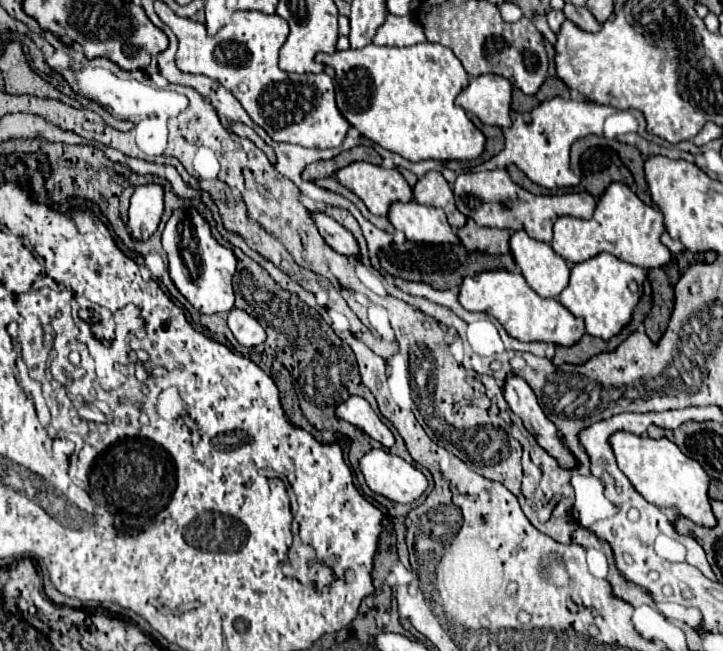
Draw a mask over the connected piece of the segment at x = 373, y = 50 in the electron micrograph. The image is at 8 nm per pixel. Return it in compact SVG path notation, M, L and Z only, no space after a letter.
M367 44L361 50L343 50L335 54L319 52L317 62L333 66L335 70L335 98L343 118L355 126L365 138L391 150L411 162L421 160L473 160L483 152L485 136L467 118L463 108L455 108L457 94L469 84L469 76L463 70L457 56L441 44L413 44L409 48L387 48Z

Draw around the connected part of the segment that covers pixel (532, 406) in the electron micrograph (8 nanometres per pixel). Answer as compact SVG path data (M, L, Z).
M507 374L503 394L509 408L523 420L525 428L535 436L537 444L545 448L553 458L557 458L559 464L563 464L563 468L573 468L575 458L567 452L567 448L563 448L561 438L555 436L557 428L541 410L529 384L517 374Z

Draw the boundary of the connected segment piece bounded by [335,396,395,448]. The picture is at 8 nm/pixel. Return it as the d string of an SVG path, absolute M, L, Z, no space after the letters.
M351 396L343 404L339 404L337 410L335 410L335 416L353 424L353 426L357 426L367 436L381 442L385 448L391 448L393 442L395 442L391 430L379 420L379 416L373 412L369 402L361 396Z

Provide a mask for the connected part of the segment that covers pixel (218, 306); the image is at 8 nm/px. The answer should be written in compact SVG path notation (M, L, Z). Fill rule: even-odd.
M179 208L167 220L163 230L163 248L169 258L169 274L177 290L201 314L229 312L233 308L233 274L237 268L235 254L221 246L209 230L207 220L195 208Z

